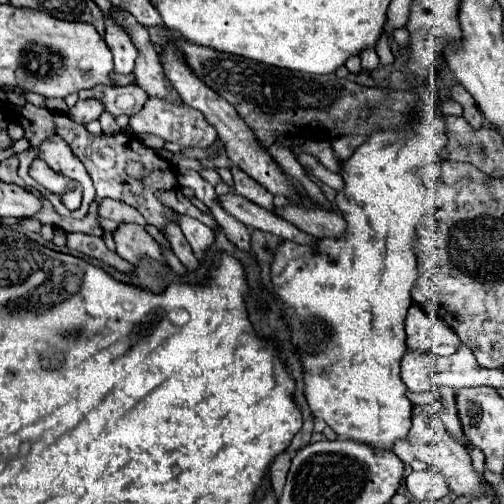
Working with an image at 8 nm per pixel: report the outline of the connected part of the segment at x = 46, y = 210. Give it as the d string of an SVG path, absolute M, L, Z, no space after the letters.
M33 192L35 196L37 196L41 203L42 203L42 208L40 210L40 213L35 214L35 216L31 216L33 220L39 220L42 224L50 224L54 226L58 226L58 219L59 219L59 214L55 212L52 204L43 198L43 196L39 192Z

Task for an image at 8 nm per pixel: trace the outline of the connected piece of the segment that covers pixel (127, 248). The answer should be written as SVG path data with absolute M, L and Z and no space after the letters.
M119 222L117 230L113 232L113 240L117 246L117 254L127 262L137 262L143 254L153 260L165 262L159 250L159 244L149 236L149 232L135 222Z

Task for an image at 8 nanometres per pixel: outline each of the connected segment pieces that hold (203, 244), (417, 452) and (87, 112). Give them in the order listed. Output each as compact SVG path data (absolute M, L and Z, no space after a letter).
M177 214L177 222L183 230L183 236L191 244L195 256L201 258L205 254L205 250L213 244L213 238L215 238L213 230L209 226L205 226L203 222L199 222L195 218L189 218L189 216L183 216L183 214Z
M429 412L417 414L417 416L413 418L413 426L411 426L411 430L409 430L409 436L407 436L405 440L397 442L395 448L393 448L393 452L395 452L403 462L411 462L411 460L417 458L417 460L427 462L431 468L437 468L437 470L447 478L447 484L449 484L449 488L453 490L455 496L469 494L469 492L477 492L477 490L485 484L485 480L481 480L481 478L477 476L477 472L473 470L473 466L471 466L471 456L467 454L467 450L447 434L447 430L445 430L441 418L435 416L435 414L429 414Z
M89 98L89 100L77 100L77 104L67 112L67 116L77 124L89 124L97 120L103 112L105 112L103 104L99 104L99 100L95 98Z

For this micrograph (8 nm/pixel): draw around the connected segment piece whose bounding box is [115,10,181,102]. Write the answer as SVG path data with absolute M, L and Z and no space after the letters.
M119 10L119 16L115 20L127 26L127 32L131 32L131 40L135 40L135 48L139 50L139 56L135 60L135 84L141 86L149 96L159 96L169 102L181 102L171 82L163 74L163 66L149 38L149 30L145 30L143 24L135 22L135 16L125 10Z

